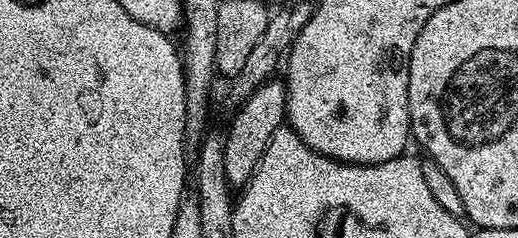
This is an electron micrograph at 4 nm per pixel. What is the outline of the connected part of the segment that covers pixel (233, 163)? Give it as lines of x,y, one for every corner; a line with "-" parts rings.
280,78
266,79
251,97
247,97
236,108
233,120
229,123
229,131
224,132
223,173
230,188
243,189
251,181
259,161
265,158
267,145
271,145
271,137
286,122
285,117
285,84

